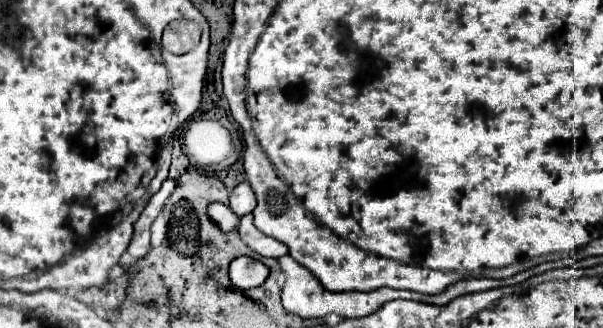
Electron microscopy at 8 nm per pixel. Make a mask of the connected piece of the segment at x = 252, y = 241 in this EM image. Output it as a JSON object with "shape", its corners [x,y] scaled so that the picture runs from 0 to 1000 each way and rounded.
{"shape":[[[411,652],[411,659],[405,659],[405,665],[398,671],[395,713],[398,713],[398,726],[405,726],[405,738],[408,738],[425,774],[431,774],[431,780],[468,787],[468,780],[478,774],[478,750],[474,750],[474,744],[468,744],[468,738],[461,738],[461,732],[441,720],[441,713],[434,713],[434,707],[421,689],[418,652]]]}

